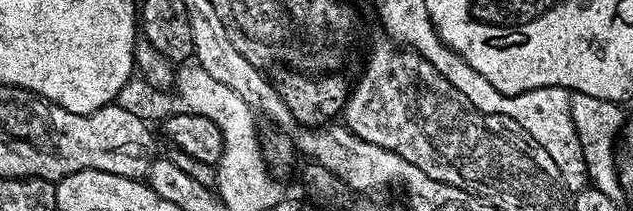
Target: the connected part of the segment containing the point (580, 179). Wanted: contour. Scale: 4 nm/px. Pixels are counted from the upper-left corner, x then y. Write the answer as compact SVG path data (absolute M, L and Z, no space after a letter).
M421 33L419 37L413 37L408 48L414 49L416 45L421 45L437 61L435 71L445 69L443 79L453 77L451 87L469 85L469 93L477 93L477 106L483 112L514 113L519 127L523 127L523 131L527 131L527 135L531 135L531 139L535 143L539 143L539 147L543 147L543 151L547 151L547 155L551 155L551 159L555 159L555 167L559 167L563 183L570 194L582 193L587 188L590 184L589 172L587 163L583 159L583 147L579 143L575 123L571 119L571 103L569 102L571 94L568 89L547 87L519 95L507 95L503 91L490 89L489 85L477 85L477 77L469 77L469 65L466 65L465 60L455 51L448 49L440 39L435 39L435 43L431 43L427 39L427 35Z

